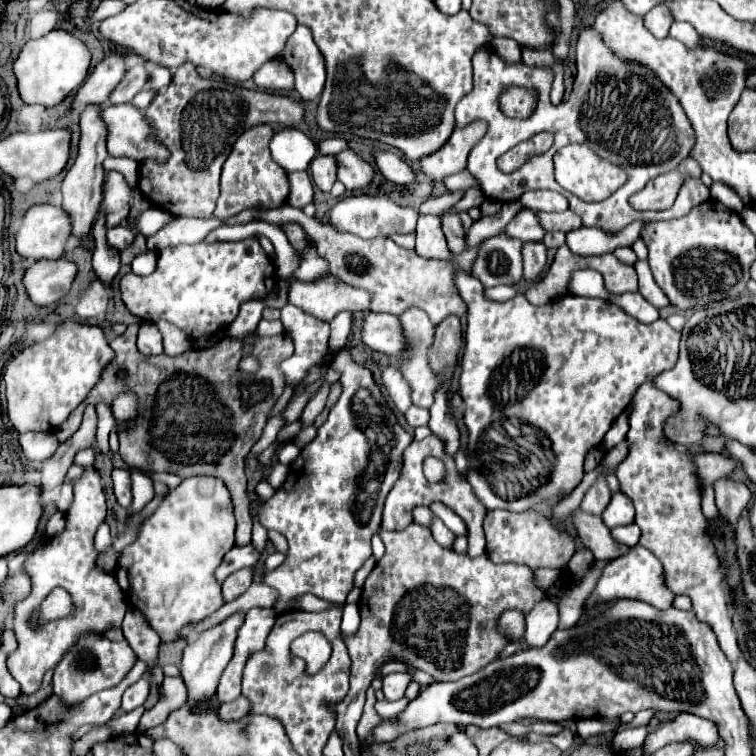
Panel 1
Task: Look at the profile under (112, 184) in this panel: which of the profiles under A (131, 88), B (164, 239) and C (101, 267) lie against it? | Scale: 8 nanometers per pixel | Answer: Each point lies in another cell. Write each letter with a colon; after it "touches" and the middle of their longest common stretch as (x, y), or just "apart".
A: apart
B: apart
C: touches (105, 218)

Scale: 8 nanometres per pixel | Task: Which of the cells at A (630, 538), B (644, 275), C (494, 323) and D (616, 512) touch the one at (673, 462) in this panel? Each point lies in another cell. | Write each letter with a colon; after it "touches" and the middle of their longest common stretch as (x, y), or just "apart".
A: touches (640, 531)
B: apart
C: touches (636, 391)
D: touches (631, 503)

